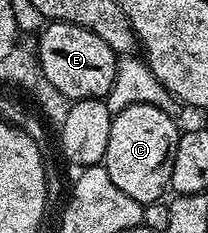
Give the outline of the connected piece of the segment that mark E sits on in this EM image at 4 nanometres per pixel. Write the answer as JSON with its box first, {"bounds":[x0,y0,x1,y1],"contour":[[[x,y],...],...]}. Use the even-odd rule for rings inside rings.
{"bounds":[38,21,118,100],"contour":[[[49,21],[45,26],[48,27],[40,34],[38,57],[41,70],[47,80],[50,80],[51,84],[62,92],[62,95],[71,100],[107,99],[110,88],[114,84],[118,57],[110,48],[110,44],[106,44],[106,40],[102,40],[102,36],[94,36],[94,32],[90,32],[78,24]]]}

